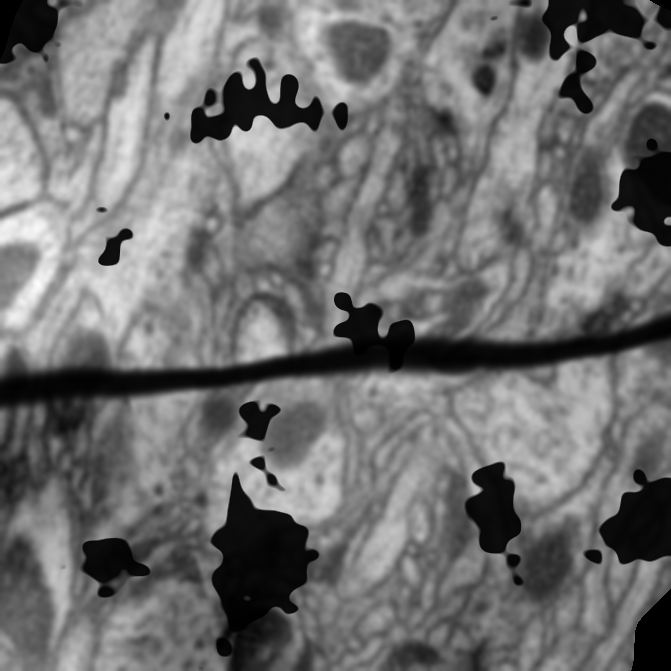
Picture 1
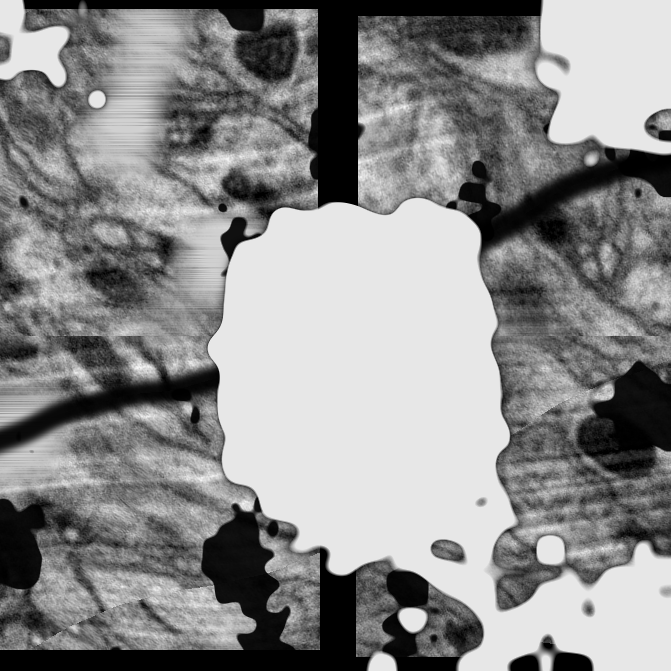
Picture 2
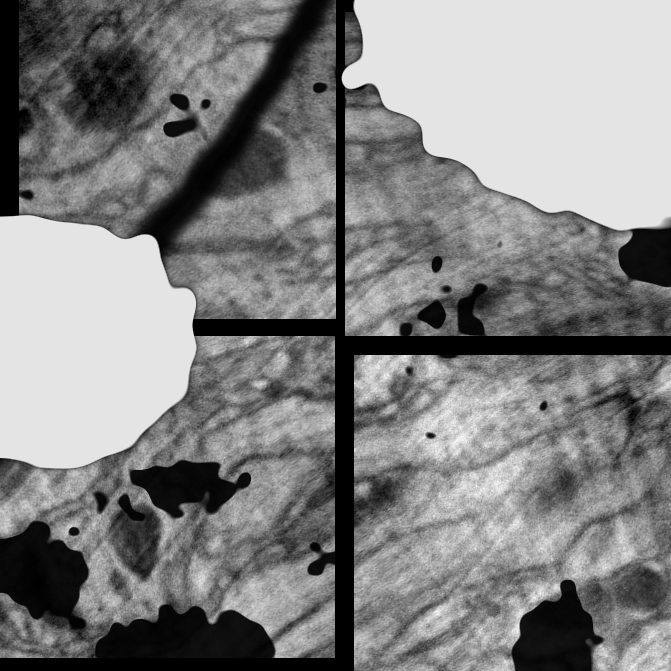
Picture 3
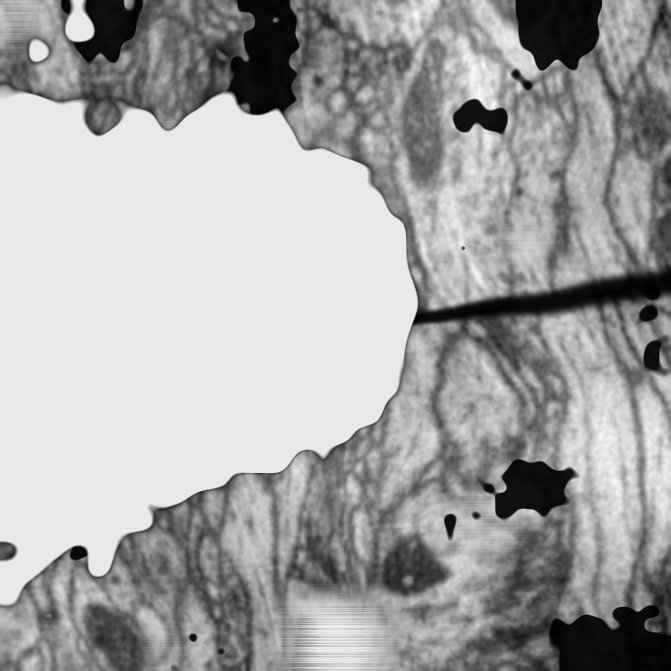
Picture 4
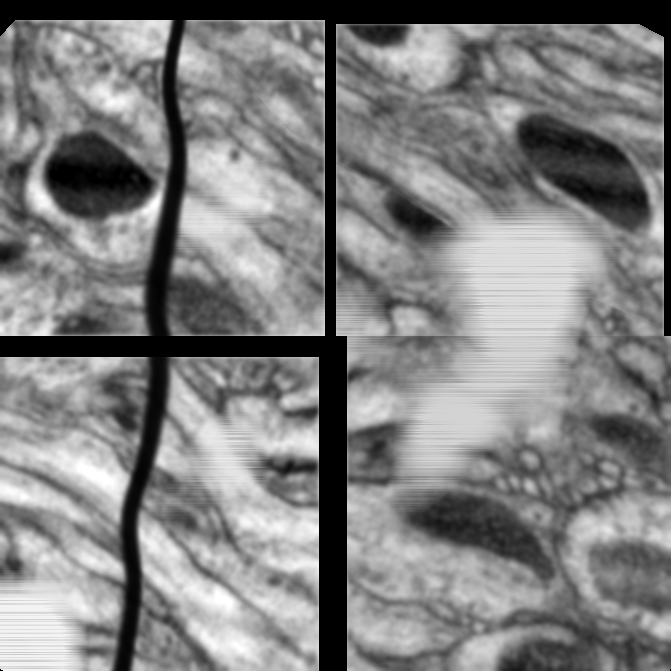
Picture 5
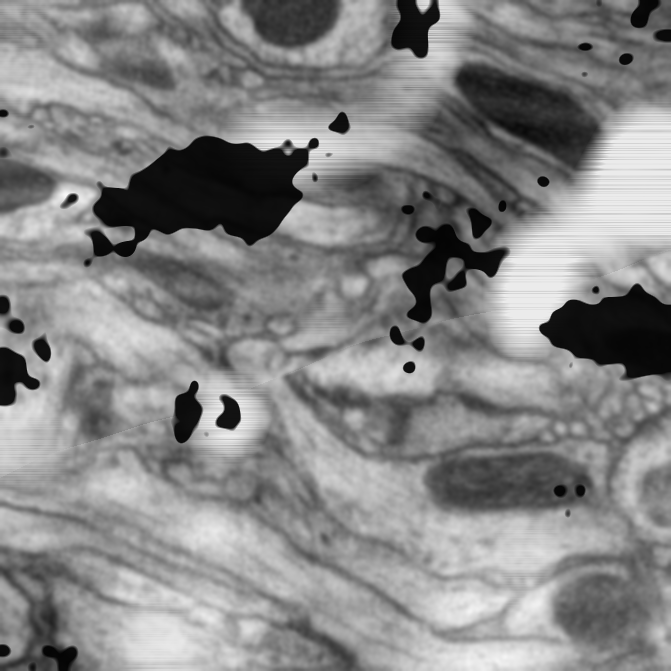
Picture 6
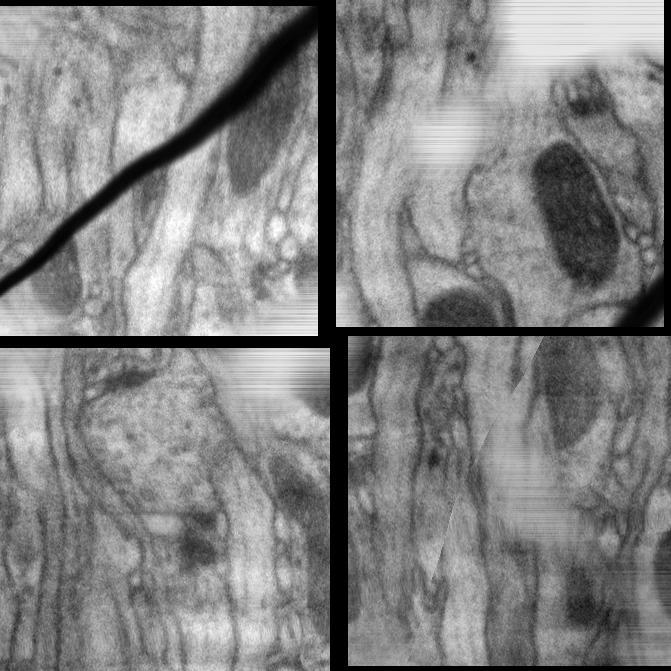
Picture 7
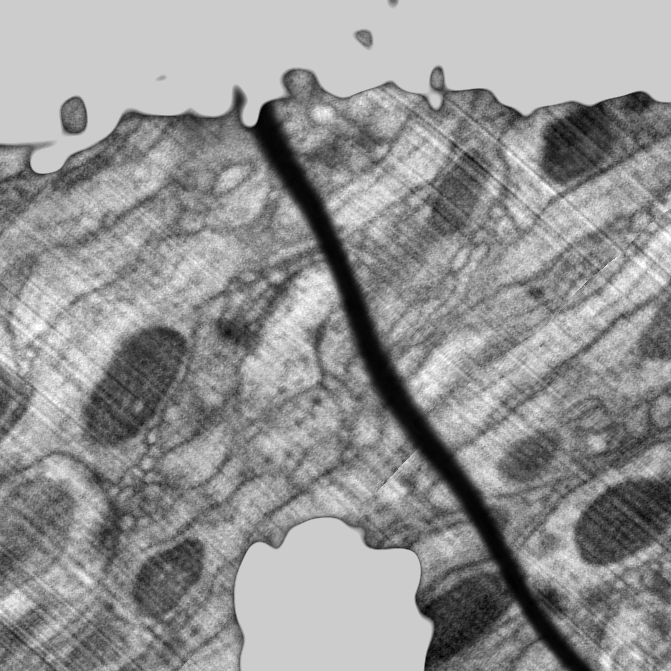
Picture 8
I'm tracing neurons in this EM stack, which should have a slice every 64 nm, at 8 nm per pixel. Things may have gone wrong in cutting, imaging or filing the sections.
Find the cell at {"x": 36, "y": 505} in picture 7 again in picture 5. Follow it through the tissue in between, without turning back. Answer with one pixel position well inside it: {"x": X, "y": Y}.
{"x": 81, "y": 546}

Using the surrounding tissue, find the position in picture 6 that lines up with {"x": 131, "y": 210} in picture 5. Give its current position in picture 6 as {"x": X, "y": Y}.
{"x": 42, "y": 201}

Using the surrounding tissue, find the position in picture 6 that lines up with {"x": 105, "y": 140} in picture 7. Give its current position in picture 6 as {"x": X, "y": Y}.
{"x": 485, "y": 295}

